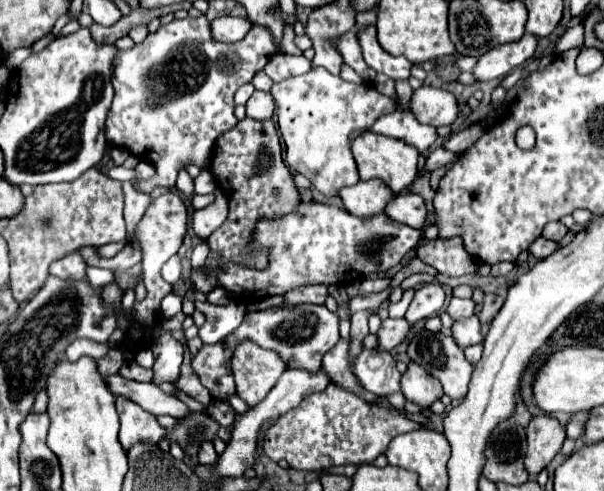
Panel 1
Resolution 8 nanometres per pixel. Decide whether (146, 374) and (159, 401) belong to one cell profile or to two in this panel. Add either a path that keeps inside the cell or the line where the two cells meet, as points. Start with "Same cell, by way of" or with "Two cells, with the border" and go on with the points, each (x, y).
Two cells, with the border (118, 374), (121, 375), (121, 377), (125, 377), (125, 379), (137, 380), (140, 382), (152, 382)

